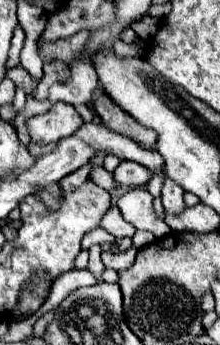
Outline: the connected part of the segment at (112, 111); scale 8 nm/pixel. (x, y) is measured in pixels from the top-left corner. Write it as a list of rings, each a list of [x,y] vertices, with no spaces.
[[[99,93],[97,99],[93,101],[97,115],[101,117],[103,125],[109,131],[127,135],[129,139],[135,139],[137,143],[143,143],[143,147],[155,147],[155,131],[139,125],[131,115],[127,115],[123,109],[119,109],[111,99],[107,99],[105,93]]]

